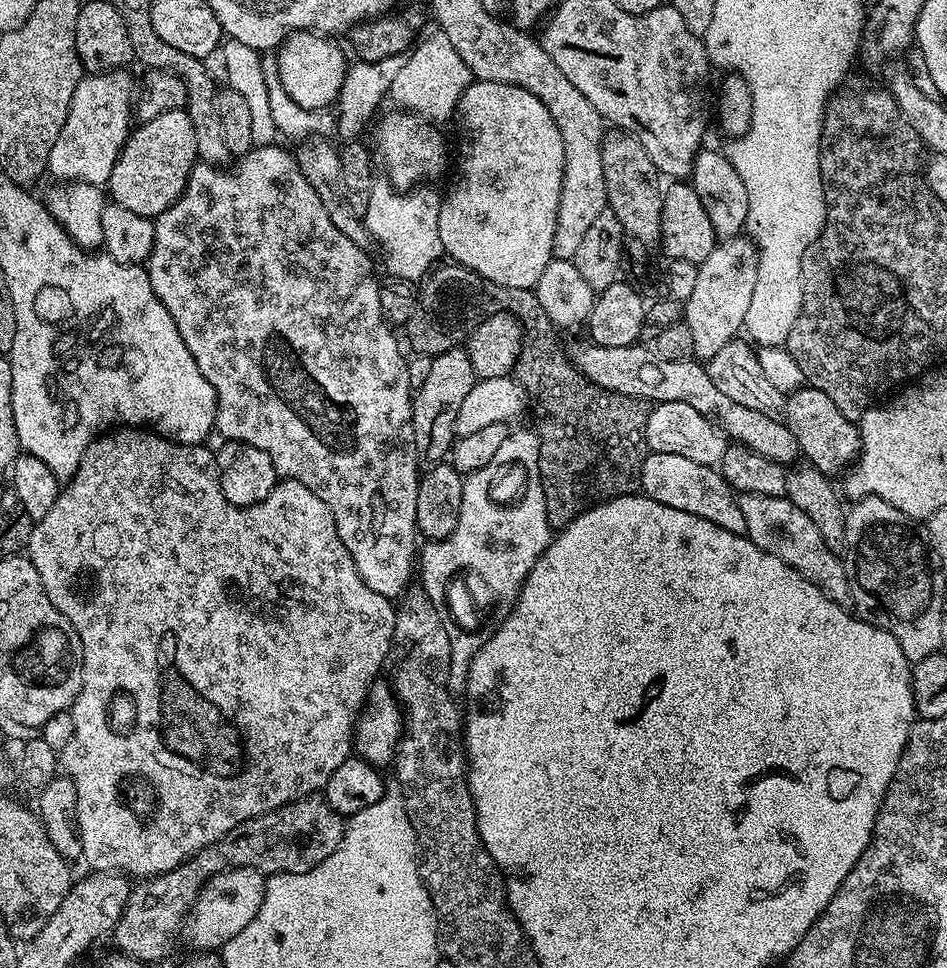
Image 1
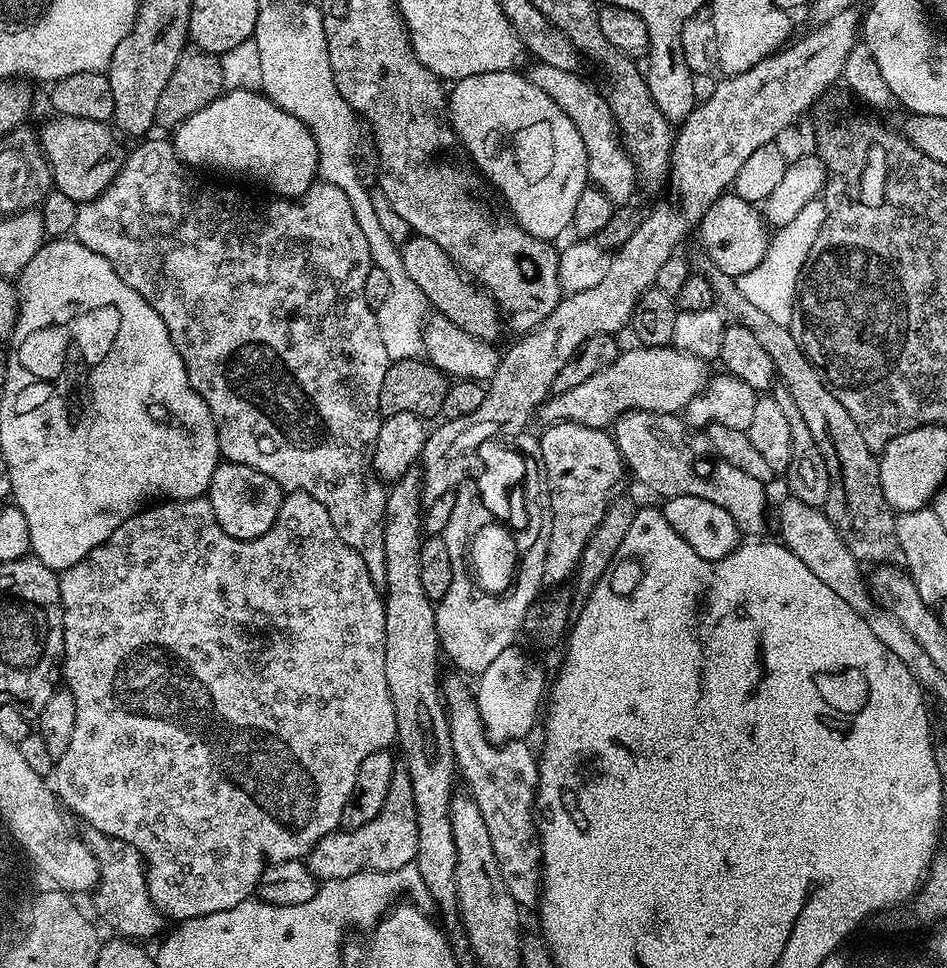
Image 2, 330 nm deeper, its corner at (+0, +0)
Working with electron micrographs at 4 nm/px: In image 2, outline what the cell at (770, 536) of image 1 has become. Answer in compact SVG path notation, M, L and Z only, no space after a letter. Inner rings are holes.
M626 412L615 422L614 439L627 471L633 472L650 491L657 492L660 498L694 494L694 498L718 502L718 506L722 506L722 510L726 510L726 514L734 518L734 522L745 537L759 537L756 535L764 528L765 484L758 482L758 478L750 478L750 474L737 470L735 466L730 466L730 462L721 460L719 456L713 454L705 437L691 427L687 420L670 412Z

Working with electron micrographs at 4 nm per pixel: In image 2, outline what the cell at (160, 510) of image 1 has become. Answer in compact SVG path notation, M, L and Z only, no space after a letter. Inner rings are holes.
M298 491L298 492L288 492L288 493L287 493L287 495L285 495L285 497L284 497L284 501L283 501L283 502L282 502L282 506L281 506L281 507L280 507L280 509L279 509L279 510L278 510L278 518L274 518L274 526L270 526L270 530L266 530L266 534L262 534L262 535L261 535L261 536L259 536L259 537L258 537L258 538L254 538L254 539L253 539L253 540L239 540L239 539L238 539L238 538L230 538L230 534L226 534L226 530L222 530L222 526L218 526L218 518L214 518L214 510L213 510L213 509L212 509L212 507L211 507L211 506L210 506L210 502L209 502L209 501L208 501L208 500L207 500L207 498L197 498L197 499L195 499L195 500L169 500L169 501L167 501L167 502L156 502L156 503L153 503L153 504L152 504L152 505L151 505L151 506L149 506L149 507L147 507L147 508L145 508L145 509L144 509L144 511L143 511L143 512L139 512L139 513L138 513L138 514L134 514L134 515L133 515L133 516L131 516L131 517L130 517L130 518L126 518L126 522L122 522L122 526L118 526L118 530L114 530L114 534L110 534L110 538L109 538L109 539L108 539L108 541L107 541L107 542L105 542L105 544L103 544L103 545L102 545L102 546L98 546L98 547L97 547L97 548L95 548L95 549L94 549L94 550L90 550L90 554L89 554L89 555L88 555L88 556L87 556L87 557L86 557L86 558L82 558L82 562L78 562L78 563L77 563L77 564L75 564L75 565L74 565L74 566L70 566L70 567L69 567L69 568L68 568L68 569L67 569L67 570L66 570L66 571L65 571L65 572L61 572L61 573L59 573L59 576L58 576L58 579L59 579L59 581L60 581L60 604L61 604L61 606L63 606L63 607L64 607L64 654L63 654L63 657L62 657L62 680L63 680L63 683L65 683L65 682L66 682L66 683L68 683L68 684L65 684L65 685L66 685L66 688L67 688L67 691L69 691L69 692L71 692L71 694L72 694L72 697L74 697L74 698L75 698L75 700L76 700L76 709L77 709L77 710L78 710L78 718L77 718L77 719L76 719L76 721L75 721L75 722L74 722L74 738L70 738L70 750L66 750L66 754L62 754L62 755L61 755L61 756L59 756L59 757L58 757L58 759L57 759L57 760L56 760L56 761L55 761L55 764L54 764L54 791L55 791L55 793L56 793L56 795L57 795L57 796L59 796L59 797L60 797L60 802L61 802L61 804L63 804L63 805L64 805L64 807L65 807L65 808L67 808L67 809L68 809L68 811L69 811L69 812L71 812L71 813L73 813L73 814L75 814L75 815L76 815L76 816L77 816L77 817L79 817L79 819L80 819L80 820L81 820L81 821L83 821L83 823L84 823L84 824L85 824L85 825L88 825L88 823L89 823L89 822L91 822L91 821L92 821L92 820L98 820L98 816L96 816L96 818L94 818L94 812L98 812L98 804L102 804L102 806L106 806L106 804L104 804L104 802L106 802L106 798L104 798L104 796L110 796L110 794L112 794L112 796L132 796L132 841L131 841L131 842L130 842L130 846L134 846L134 847L135 847L135 848L137 848L137 846L142 846L142 851L141 851L141 854L142 854L142 855L143 855L143 856L144 856L144 862L145 862L145 865L146 865L146 867L147 867L147 869L148 869L148 889L149 889L149 890L150 890L150 896L151 896L151 898L152 898L152 901L153 901L153 902L154 902L154 904L155 904L155 906L156 906L156 908L157 908L157 910L158 910L158 911L160 911L160 912L163 912L163 913L164 913L164 915L165 915L165 917L168 917L168 918L171 918L171 919L172 919L172 916L173 916L173 918L174 918L174 919L176 919L176 922L183 922L183 921L185 921L185 920L193 920L193 919L194 919L194 918L198 918L198 917L199 917L199 916L205 916L205 915L206 915L206 914L214 914L214 913L215 913L215 912L217 912L217 911L218 911L218 910L230 910L230 909L231 909L231 908L233 908L233 907L234 907L234 906L238 906L238 905L239 905L239 904L240 904L240 903L241 903L241 902L242 902L242 901L244 901L244 900L250 900L250 899L253 899L253 896L254 896L254 893L255 893L255 892L256 892L256 891L257 891L257 889L259 889L259 887L260 887L260 879L261 879L261 878L262 878L262 874L263 874L263 873L264 873L264 872L265 872L265 871L266 871L266 870L267 870L267 869L268 869L268 867L270 867L270 865L272 865L272 864L277 864L277 863L278 863L278 862L286 862L286 861L287 861L287 860L299 860L299 859L301 859L301 858L304 858L304 857L307 857L307 855L308 855L308 851L309 851L309 850L311 850L311 848L312 848L312 847L313 847L313 846L315 846L315 845L316 845L316 843L317 843L317 842L319 842L319 840L320 840L320 839L321 839L321 838L322 838L322 837L323 837L323 836L325 836L325 835L326 835L326 834L330 834L330 833L331 833L331 832L334 832L334 831L337 831L337 829L339 829L339 828L340 828L340 827L341 827L341 823L340 823L340 819L341 819L341 818L342 818L342 806L346 806L346 798L350 798L350 790L354 790L354 777L356 777L356 776L357 776L357 775L358 775L358 766L362 766L362 761L364 761L364 760L365 760L365 759L366 759L366 754L374 754L374 753L375 753L375 752L383 752L383 751L385 751L385 750L388 750L388 749L391 749L391 748L392 748L392 747L393 747L393 744L394 744L394 741L395 741L395 738L396 738L396 715L395 715L395 714L394 714L394 702L393 702L393 701L392 701L392 699L391 699L391 698L390 698L390 686L386 686L386 614L385 614L385 613L384 613L384 598L383 598L383 595L382 595L382 592L381 592L381 589L380 589L380 588L379 588L379 587L378 587L378 585L376 585L376 583L375 583L375 582L374 582L374 581L372 581L372 579L371 579L371 578L370 578L370 570L366 570L366 562L362 562L362 558L361 558L361 557L360 557L360 556L359 556L359 554L357 554L357 553L356 553L356 551L354 551L354 549L353 549L353 548L351 548L351 547L350 547L350 546L346 546L346 542L342 542L342 538L338 538L338 530L334 530L334 522L330 522L330 514L329 514L329 513L328 513L328 511L327 511L327 510L326 510L326 506L322 506L322 502L318 502L318 498L314 498L314 497L313 497L313 496L312 496L312 495L310 495L310 494L309 494L309 493L308 493L308 492L302 492L302 491ZM112 696L116 696L116 702L128 702L128 708L130 708L130 710L134 710L134 712L136 712L136 708L138 708L138 710L142 710L142 712L158 712L158 710L160 710L160 716L166 716L166 726L164 726L164 724L156 724L156 722L148 722L148 720L144 720L144 718L136 718L136 716L130 716L130 714L124 714L124 712L120 712L120 710L118 710L118 708L120 708L120 706L116 706L116 704L114 704L114 700L112 700ZM136 720L144 720L144 750L142 750L142 734L140 734L140 732L138 732L138 724L134 724L134 722L136 722Z

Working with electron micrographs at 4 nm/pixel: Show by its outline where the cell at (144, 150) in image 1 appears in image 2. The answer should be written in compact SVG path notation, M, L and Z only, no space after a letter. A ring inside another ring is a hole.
M59 114L51 118L53 120L45 122L44 129L39 129L38 135L40 144L44 147L44 157L52 167L55 191L66 194L66 198L77 202L92 200L102 194L102 190L106 190L110 182L114 182L124 164L126 148L120 145L121 137L103 120Z

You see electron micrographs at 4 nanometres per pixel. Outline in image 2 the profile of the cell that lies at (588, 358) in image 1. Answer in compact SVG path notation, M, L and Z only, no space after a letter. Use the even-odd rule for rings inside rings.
M412 234L403 241L400 254L402 263L406 266L406 274L410 274L410 279L418 286L418 290L422 290L429 305L439 315L450 318L450 322L454 322L474 338L499 341L502 313L496 307L495 300L460 271L460 267L448 257L446 250L438 246L438 242L430 242L430 238Z

